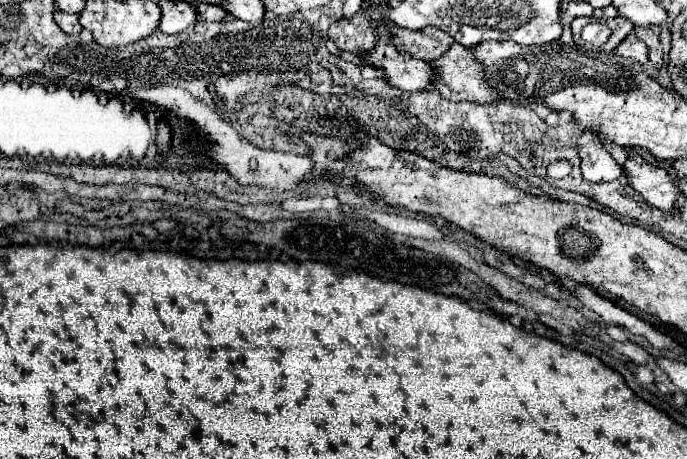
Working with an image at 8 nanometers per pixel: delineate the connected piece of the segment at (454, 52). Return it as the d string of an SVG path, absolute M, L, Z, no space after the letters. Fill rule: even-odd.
M452 44L448 52L444 52L438 60L430 62L436 66L436 90L444 94L444 98L450 100L470 100L476 104L492 104L500 100L500 92L492 86L488 86L488 80L484 76L484 64L478 62L472 54L472 48Z

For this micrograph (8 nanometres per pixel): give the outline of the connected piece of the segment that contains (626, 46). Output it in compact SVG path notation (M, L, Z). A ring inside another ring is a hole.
M634 32L628 34L628 38L624 38L620 42L620 46L616 48L616 54L626 56L626 58L634 58L638 62L648 62L648 48Z

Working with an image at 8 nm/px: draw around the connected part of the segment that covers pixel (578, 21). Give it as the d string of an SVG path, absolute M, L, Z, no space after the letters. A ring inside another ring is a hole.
M590 16L590 18L574 18L574 20L572 20L572 34L574 34L574 42L576 42L576 44L580 44L580 46L584 44L582 38L580 38L580 32L582 32L582 28L584 28L586 24L590 24L590 22L600 22L600 20L596 20L594 16Z

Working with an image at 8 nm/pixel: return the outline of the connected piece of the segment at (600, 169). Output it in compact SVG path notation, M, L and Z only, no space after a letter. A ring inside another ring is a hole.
M592 140L588 144L582 144L580 156L582 156L584 180L588 180L588 182L626 180L624 166L620 162L616 162L616 158L610 154L610 150L602 142Z

